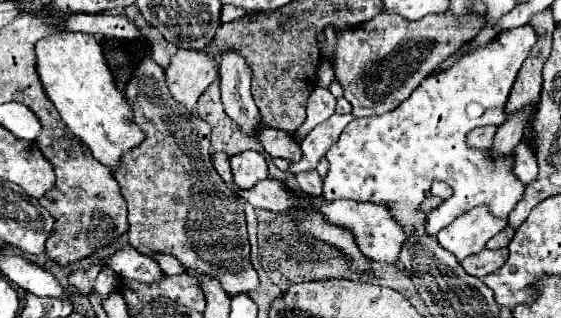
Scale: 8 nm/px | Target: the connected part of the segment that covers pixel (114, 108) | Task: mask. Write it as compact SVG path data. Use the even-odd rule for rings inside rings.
M56 33L36 41L36 73L42 89L60 113L66 127L88 145L92 155L116 171L120 155L142 143L144 133L130 121L132 111L124 93L114 85L112 73L104 63L100 43L86 33Z

